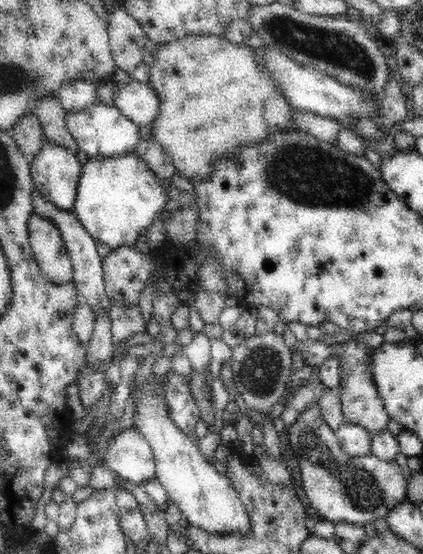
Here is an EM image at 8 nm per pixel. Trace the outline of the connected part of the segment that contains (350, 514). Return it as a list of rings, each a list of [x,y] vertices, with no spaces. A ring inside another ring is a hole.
[[[309,403],[299,413],[299,419],[288,426],[288,433],[290,445],[301,469],[301,487],[304,489],[311,509],[315,509],[315,513],[321,520],[364,526],[365,523],[371,523],[379,518],[386,519],[386,515],[398,506],[398,503],[407,501],[407,479],[403,475],[403,470],[394,461],[381,461],[373,455],[353,458],[346,454],[338,442],[335,430],[325,423],[318,403]]]

